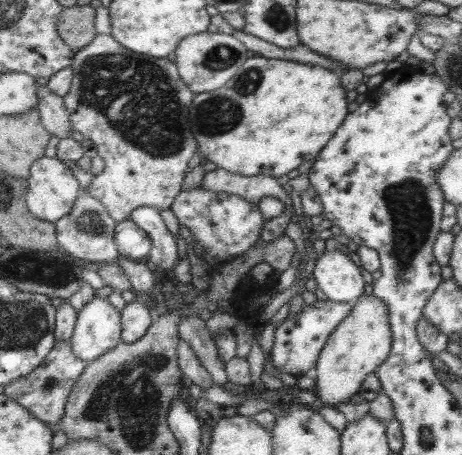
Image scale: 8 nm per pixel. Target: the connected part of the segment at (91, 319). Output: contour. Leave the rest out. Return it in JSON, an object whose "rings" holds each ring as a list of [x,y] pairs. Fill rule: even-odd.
{"rings":[[[107,289],[95,293],[93,299],[78,312],[74,331],[70,338],[70,345],[72,346],[73,354],[76,354],[76,357],[81,360],[87,362],[95,360],[121,342],[120,312],[109,303],[107,294]]]}

